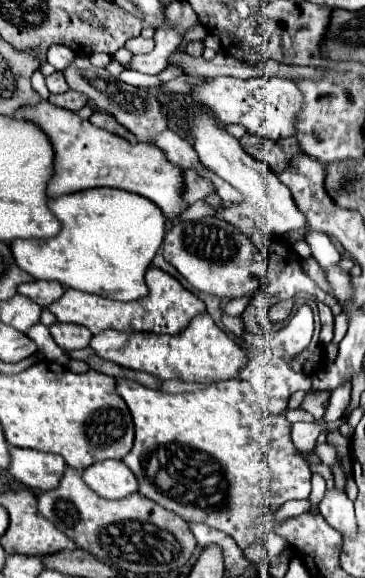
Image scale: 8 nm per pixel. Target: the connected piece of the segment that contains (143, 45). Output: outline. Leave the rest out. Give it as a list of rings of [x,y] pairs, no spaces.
[[[138,36],[138,38],[134,38],[134,40],[128,40],[128,42],[126,42],[126,48],[128,48],[132,54],[148,54],[150,50],[154,50],[154,42]]]

